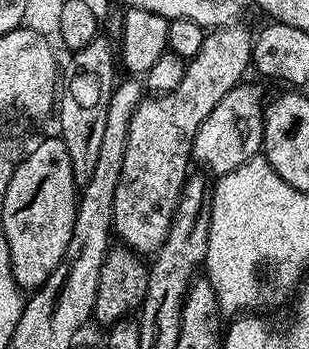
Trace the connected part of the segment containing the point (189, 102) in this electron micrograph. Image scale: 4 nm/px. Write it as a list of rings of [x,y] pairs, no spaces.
[[[244,23],[224,25],[221,29],[213,29],[202,43],[202,51],[185,64],[182,83],[174,87],[174,91],[159,95],[145,96],[134,111],[134,119],[130,119],[130,135],[126,135],[126,159],[122,159],[122,175],[118,179],[118,187],[114,191],[114,215],[112,227],[117,238],[120,237],[125,246],[132,252],[141,255],[154,255],[167,239],[174,219],[174,211],[180,202],[180,193],[184,183],[190,176],[190,158],[192,144],[198,135],[198,127],[206,123],[206,115],[222,103],[222,98],[234,86],[245,80],[244,72],[252,69],[253,30],[248,30]]]

